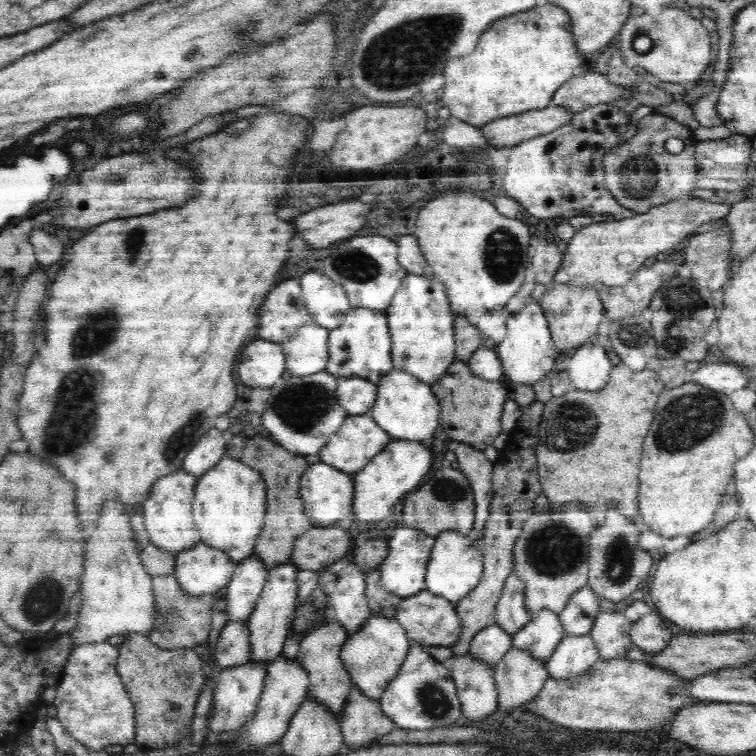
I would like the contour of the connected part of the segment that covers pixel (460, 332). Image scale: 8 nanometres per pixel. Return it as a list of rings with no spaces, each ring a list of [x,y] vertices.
[[[462,315],[454,318],[454,340],[455,358],[461,361],[469,361],[472,354],[486,344],[477,325]]]

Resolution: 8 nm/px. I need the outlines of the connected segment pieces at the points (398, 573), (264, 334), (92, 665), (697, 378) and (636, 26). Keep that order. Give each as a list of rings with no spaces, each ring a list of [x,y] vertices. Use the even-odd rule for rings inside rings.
[[[411,527],[397,528],[388,540],[387,558],[378,567],[384,588],[402,598],[408,598],[426,590],[426,568],[431,558],[435,537]]]
[[[286,280],[278,284],[264,306],[260,308],[260,339],[281,343],[293,335],[300,326],[312,322],[305,308],[300,280]]]
[[[108,641],[76,645],[56,686],[52,705],[57,708],[58,720],[71,736],[91,750],[113,744],[125,746],[136,736],[135,710],[117,673],[118,655],[118,647]]]
[[[719,361],[714,362],[714,364],[701,364],[698,370],[691,373],[689,381],[727,395],[746,388],[748,382],[750,382],[746,375],[742,373],[742,367],[734,363],[730,364]]]
[[[664,8],[658,16],[629,17],[620,30],[618,47],[628,66],[641,66],[660,81],[692,86],[704,74],[712,58],[712,40],[701,20],[680,8]]]

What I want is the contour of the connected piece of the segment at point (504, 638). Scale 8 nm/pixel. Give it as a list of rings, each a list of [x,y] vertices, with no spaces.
[[[494,623],[476,634],[476,637],[472,639],[469,653],[474,659],[490,663],[494,668],[512,646],[513,636],[509,636],[506,630]]]

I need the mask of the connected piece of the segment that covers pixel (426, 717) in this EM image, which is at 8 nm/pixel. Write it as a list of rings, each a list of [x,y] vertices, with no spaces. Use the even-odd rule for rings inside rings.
[[[412,643],[398,674],[379,698],[381,709],[400,729],[426,730],[448,727],[461,716],[456,683],[423,645]]]

